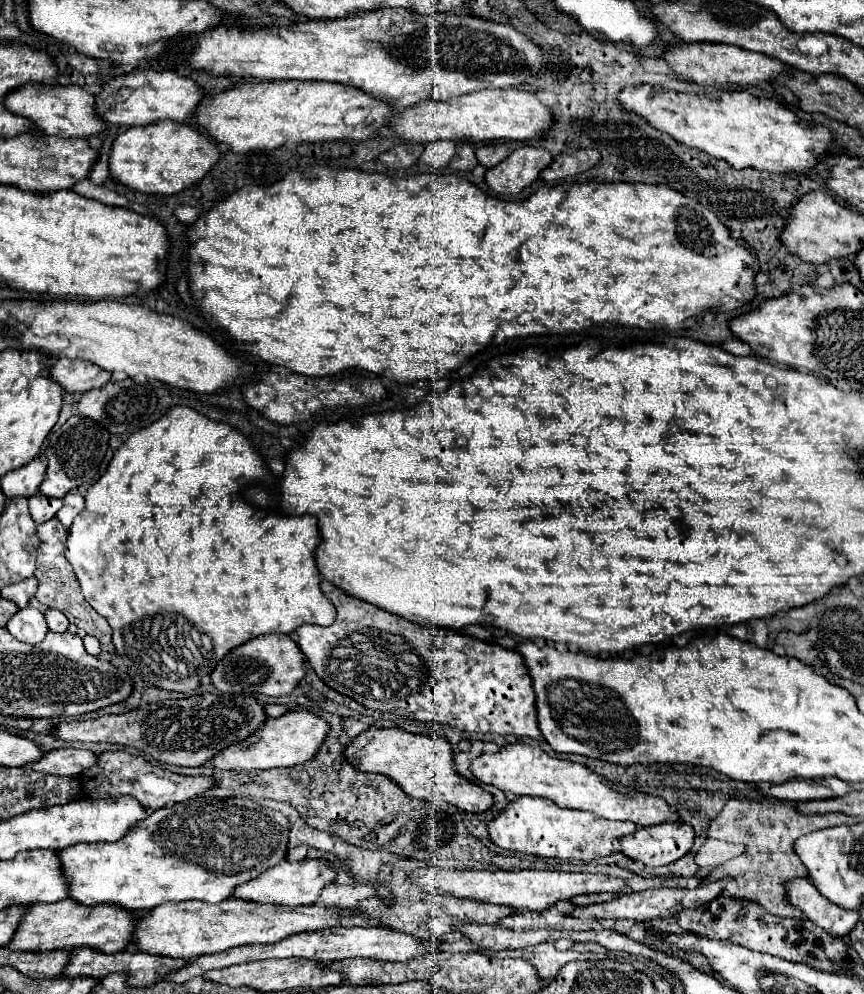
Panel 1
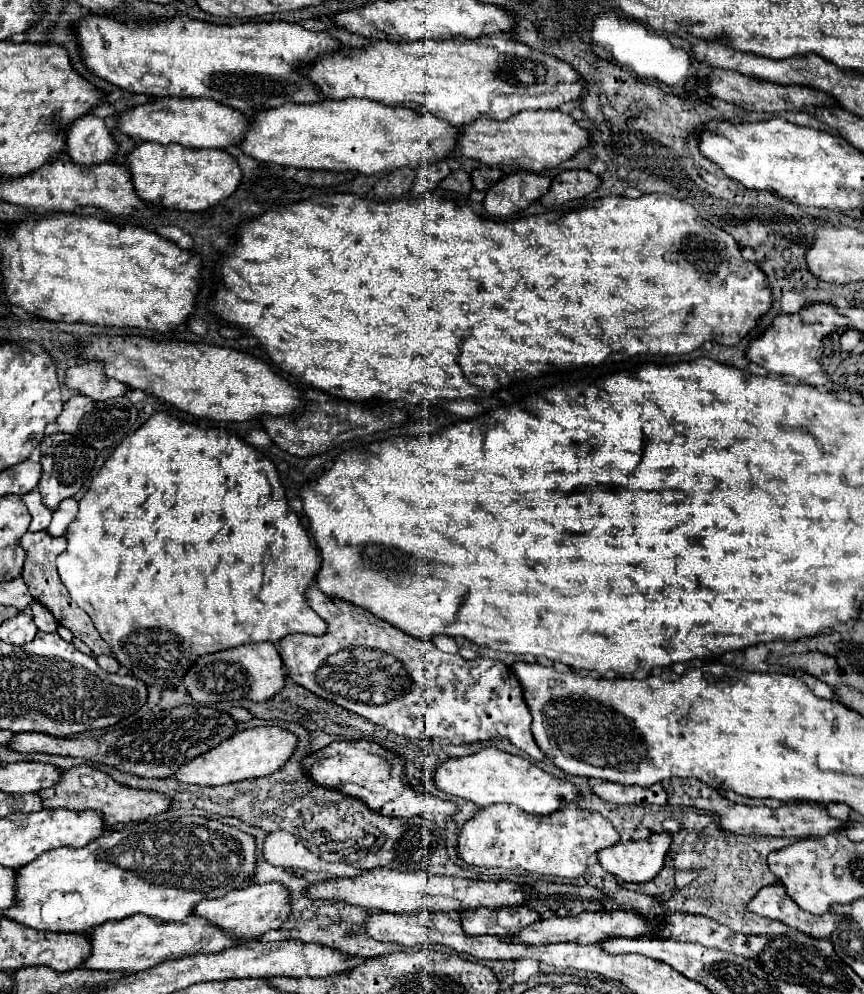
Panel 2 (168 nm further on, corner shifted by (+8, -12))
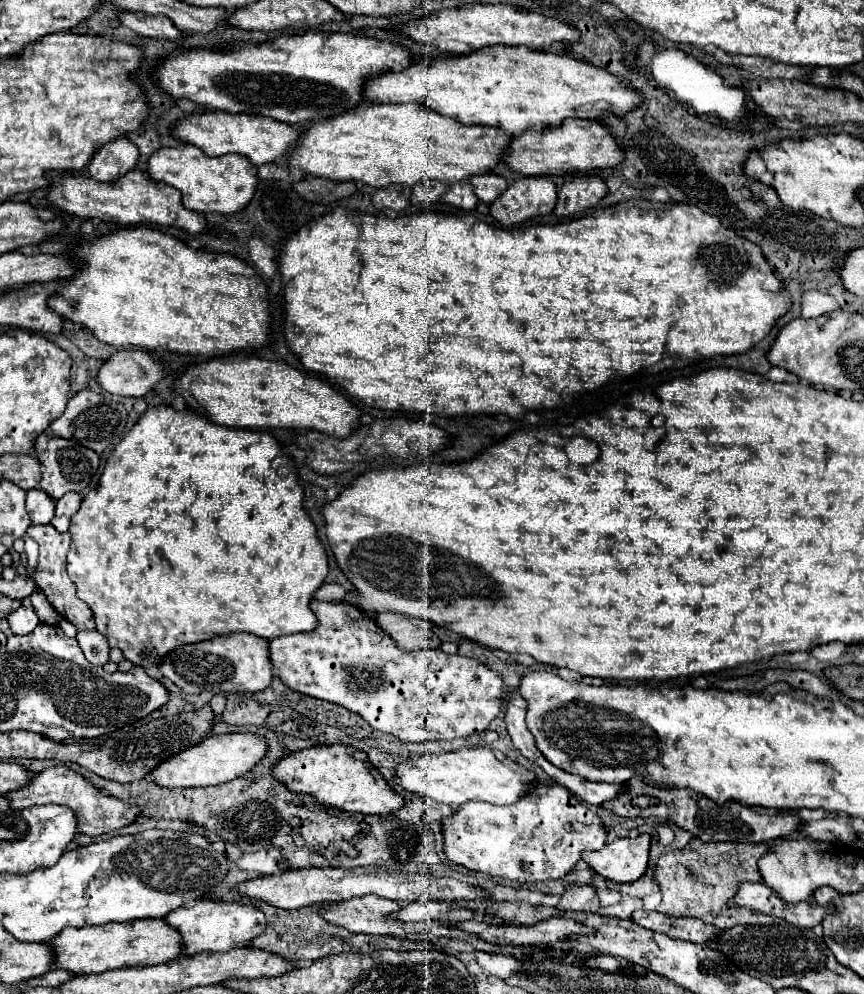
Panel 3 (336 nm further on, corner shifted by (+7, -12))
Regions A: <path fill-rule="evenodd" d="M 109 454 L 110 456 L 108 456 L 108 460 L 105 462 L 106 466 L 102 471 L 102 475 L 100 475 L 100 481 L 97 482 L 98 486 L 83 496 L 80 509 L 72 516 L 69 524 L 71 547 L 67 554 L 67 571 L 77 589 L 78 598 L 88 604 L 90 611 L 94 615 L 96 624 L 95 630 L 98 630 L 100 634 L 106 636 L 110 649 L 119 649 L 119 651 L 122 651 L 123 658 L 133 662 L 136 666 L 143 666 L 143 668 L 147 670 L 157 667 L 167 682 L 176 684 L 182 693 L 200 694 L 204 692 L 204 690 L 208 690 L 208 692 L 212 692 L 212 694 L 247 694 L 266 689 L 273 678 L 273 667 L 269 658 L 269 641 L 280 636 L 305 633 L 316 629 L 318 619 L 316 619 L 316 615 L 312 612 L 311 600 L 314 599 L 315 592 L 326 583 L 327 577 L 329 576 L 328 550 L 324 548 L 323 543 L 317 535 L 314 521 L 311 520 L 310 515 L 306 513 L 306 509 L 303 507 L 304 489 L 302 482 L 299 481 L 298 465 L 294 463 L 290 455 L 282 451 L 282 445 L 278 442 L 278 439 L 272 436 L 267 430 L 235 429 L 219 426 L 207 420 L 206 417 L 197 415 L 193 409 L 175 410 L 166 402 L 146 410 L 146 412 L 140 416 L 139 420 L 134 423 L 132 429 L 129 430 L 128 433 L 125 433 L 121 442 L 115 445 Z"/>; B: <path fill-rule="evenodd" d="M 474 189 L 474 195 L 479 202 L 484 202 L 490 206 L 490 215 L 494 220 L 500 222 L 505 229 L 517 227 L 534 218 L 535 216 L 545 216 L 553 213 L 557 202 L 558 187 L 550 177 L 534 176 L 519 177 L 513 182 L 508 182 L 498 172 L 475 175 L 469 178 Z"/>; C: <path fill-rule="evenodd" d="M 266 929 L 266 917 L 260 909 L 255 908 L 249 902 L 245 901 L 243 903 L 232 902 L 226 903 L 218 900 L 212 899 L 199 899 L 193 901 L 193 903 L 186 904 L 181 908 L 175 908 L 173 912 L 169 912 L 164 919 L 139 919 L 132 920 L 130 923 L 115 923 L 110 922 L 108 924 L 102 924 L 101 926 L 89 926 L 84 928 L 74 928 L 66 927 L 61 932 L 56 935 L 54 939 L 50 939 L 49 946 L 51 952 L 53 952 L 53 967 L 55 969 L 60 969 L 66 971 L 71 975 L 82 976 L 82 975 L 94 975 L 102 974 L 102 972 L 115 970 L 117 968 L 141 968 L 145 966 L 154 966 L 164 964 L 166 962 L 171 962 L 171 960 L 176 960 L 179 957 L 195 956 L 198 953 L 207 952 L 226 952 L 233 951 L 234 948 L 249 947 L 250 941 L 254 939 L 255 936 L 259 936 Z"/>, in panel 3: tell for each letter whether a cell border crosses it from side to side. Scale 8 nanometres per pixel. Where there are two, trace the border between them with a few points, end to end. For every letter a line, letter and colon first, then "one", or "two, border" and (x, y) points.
A: two, border (268, 641), (247, 631), (215, 635), (209, 639), (175, 647), (157, 666)
B: two, border (510, 182), (508, 187), (488, 204)
C: two, border (162, 919), (176, 930), (181, 938), (179, 956)

